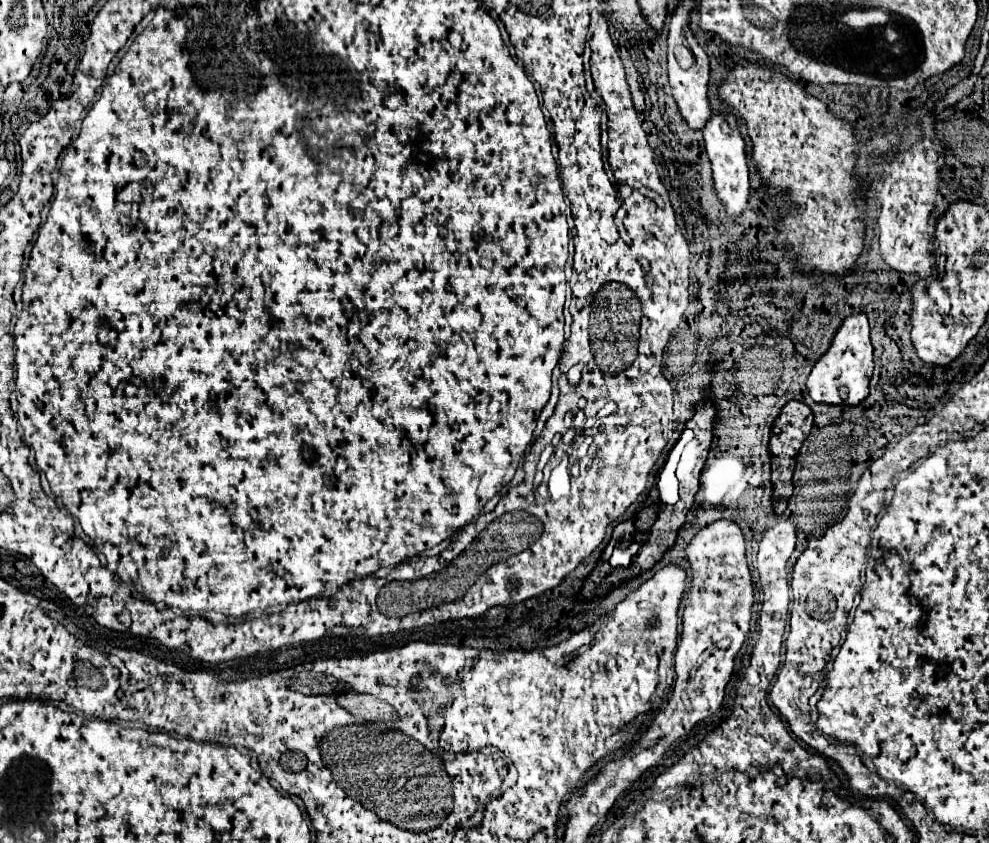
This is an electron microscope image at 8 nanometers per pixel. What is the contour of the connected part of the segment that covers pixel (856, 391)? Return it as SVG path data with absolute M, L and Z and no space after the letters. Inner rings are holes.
M854 313L842 321L838 331L834 333L834 339L828 347L828 351L816 361L812 367L812 373L808 375L808 395L818 403L830 403L830 405L858 405L868 395L868 383L872 377L872 343L870 343L870 327L866 313ZM846 387L848 397L842 399L838 395L838 389Z

